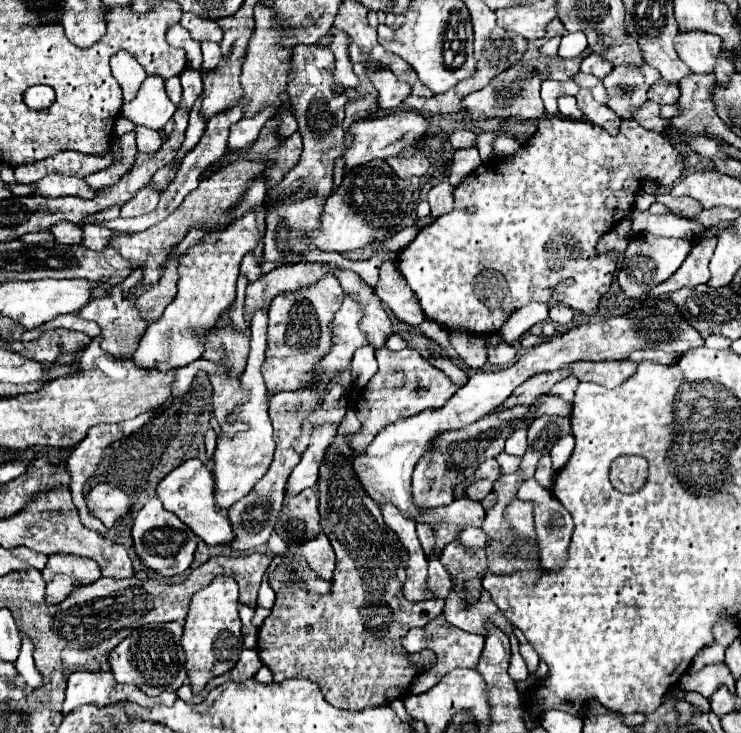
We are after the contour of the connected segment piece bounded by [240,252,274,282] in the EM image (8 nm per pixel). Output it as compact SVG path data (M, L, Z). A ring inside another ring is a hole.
M248 252L248 254L244 256L244 260L242 260L240 274L244 274L244 276L248 278L248 282L254 282L254 280L258 280L258 278L262 276L262 272L266 274L266 272L272 270L272 268L274 268L274 262L266 262L266 260L264 260L264 264L256 264L256 260L252 260L252 254Z

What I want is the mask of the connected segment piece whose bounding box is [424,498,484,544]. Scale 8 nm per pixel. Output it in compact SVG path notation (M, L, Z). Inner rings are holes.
M470 498L454 500L450 506L424 510L424 522L432 524L436 536L440 536L440 540L448 540L448 544L456 538L456 532L460 532L460 528L466 528L468 524L482 526L482 520L482 504Z

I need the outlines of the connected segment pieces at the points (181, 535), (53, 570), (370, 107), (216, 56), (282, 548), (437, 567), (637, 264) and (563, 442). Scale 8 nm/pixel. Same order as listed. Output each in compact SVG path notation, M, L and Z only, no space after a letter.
M158 496L148 498L144 508L138 512L132 526L132 538L136 552L144 560L144 564L162 576L174 576L184 572L192 564L198 544L198 536L176 514L164 510L162 500Z
M66 554L50 556L46 568L42 570L42 576L46 582L50 582L58 574L72 578L78 584L92 584L98 578L102 578L100 566L94 560L88 560L82 556L66 556Z
M364 96L364 98L356 100L356 102L348 102L348 104L346 104L346 120L344 120L346 146L348 146L348 128L350 128L350 124L352 124L354 120L358 120L358 118L366 118L368 114L372 114L372 112L376 112L376 110L378 110L378 106L376 106L376 102L374 102L372 96Z
M204 42L202 44L202 54L204 54L202 72L206 72L208 68L216 68L216 64L220 62L220 46L214 44L214 42Z
M272 532L266 546L268 546L268 554L272 554L272 556L284 556L286 554L286 544L282 542L282 538L276 532Z
M439 559L429 560L426 584L428 584L428 592L432 592L434 598L446 598L448 590L451 590L450 576Z
M638 236L632 238L626 252L624 252L624 262L618 272L618 284L624 290L624 294L632 300L640 300L646 296L652 288L656 288L660 282L668 280L680 264L686 260L688 252L692 248L690 240L680 240L680 238L656 238L656 236Z
M574 436L560 438L556 442L556 446L552 448L552 452L550 452L552 454L552 466L554 466L554 470L564 468L564 464L570 460L572 452L574 452Z

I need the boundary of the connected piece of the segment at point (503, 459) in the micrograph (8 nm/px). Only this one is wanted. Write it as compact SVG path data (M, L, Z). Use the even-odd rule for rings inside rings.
M504 452L498 456L498 462L500 462L500 470L502 470L502 472L514 472L514 470L520 466L520 458L508 456L508 454L504 454Z

